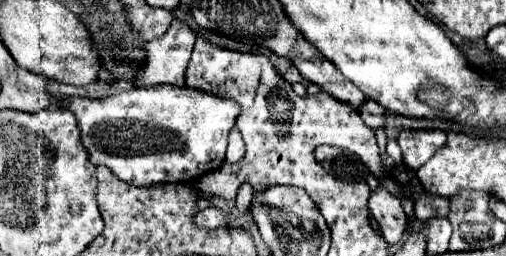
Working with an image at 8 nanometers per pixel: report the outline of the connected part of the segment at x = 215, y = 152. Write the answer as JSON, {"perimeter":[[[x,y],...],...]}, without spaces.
{"perimeter":[[[157,86],[157,88],[133,88],[109,98],[53,98],[49,110],[71,110],[77,116],[81,128],[83,146],[95,166],[107,166],[111,172],[133,186],[155,186],[163,182],[187,182],[197,180],[205,172],[219,168],[225,162],[227,138],[235,120],[239,116],[239,104],[233,100],[223,100],[213,94],[195,88],[177,86]]]}

